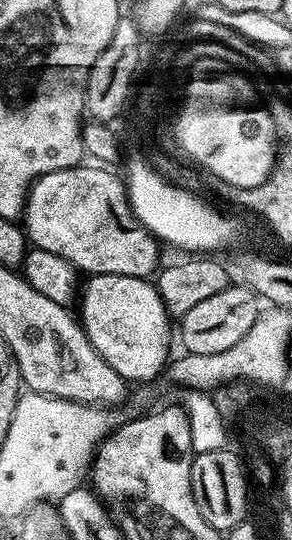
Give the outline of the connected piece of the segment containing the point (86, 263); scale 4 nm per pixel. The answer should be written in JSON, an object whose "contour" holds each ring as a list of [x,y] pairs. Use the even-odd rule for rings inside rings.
{"contour":[[[78,166],[67,170],[57,170],[51,174],[43,174],[33,181],[28,196],[25,197],[23,213],[23,231],[28,243],[34,248],[42,248],[51,254],[59,254],[72,264],[81,274],[102,276],[150,277],[160,265],[157,238],[151,235],[133,215],[126,192],[126,181],[116,176],[113,170],[105,166],[85,168]]]}

